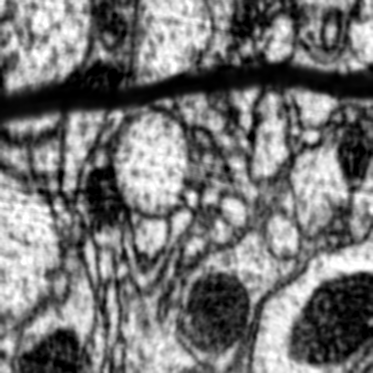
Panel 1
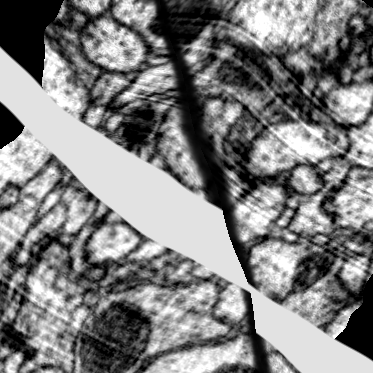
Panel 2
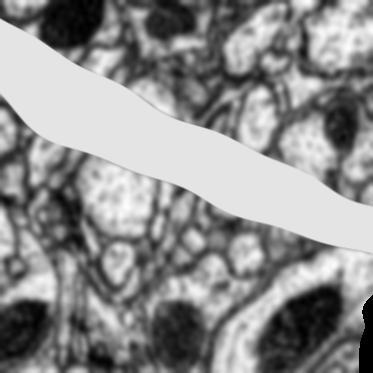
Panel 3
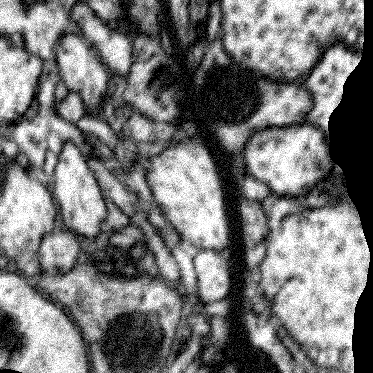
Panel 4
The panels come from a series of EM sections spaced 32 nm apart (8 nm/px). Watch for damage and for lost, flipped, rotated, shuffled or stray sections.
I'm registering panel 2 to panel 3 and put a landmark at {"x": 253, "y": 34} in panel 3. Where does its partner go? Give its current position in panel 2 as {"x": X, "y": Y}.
{"x": 307, "y": 140}

